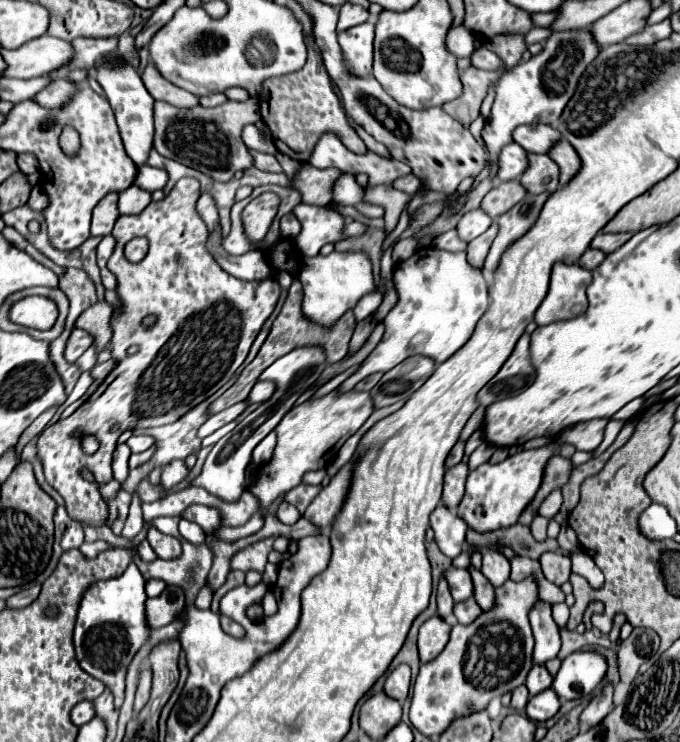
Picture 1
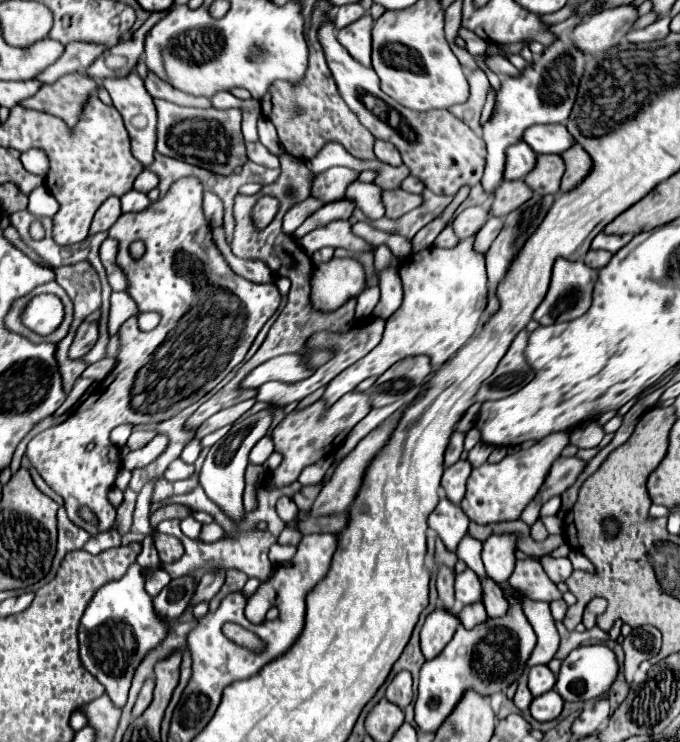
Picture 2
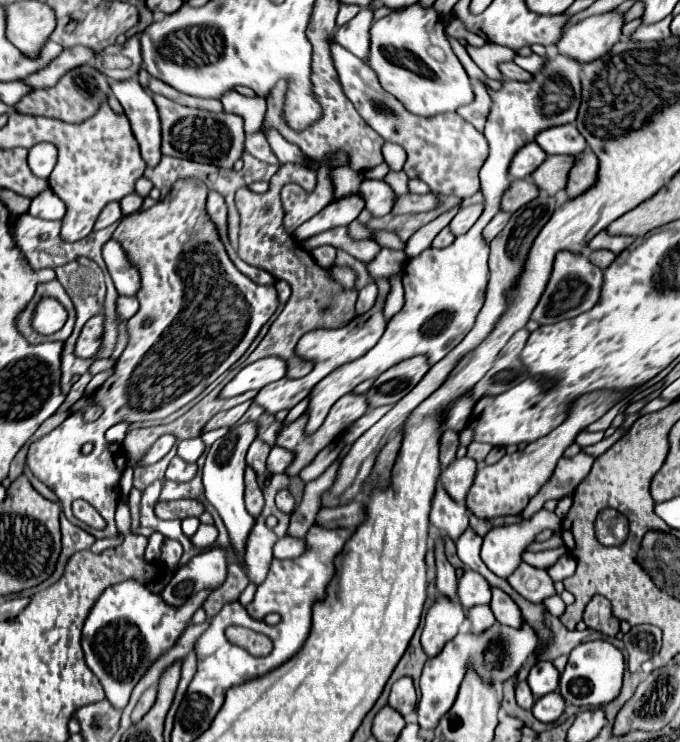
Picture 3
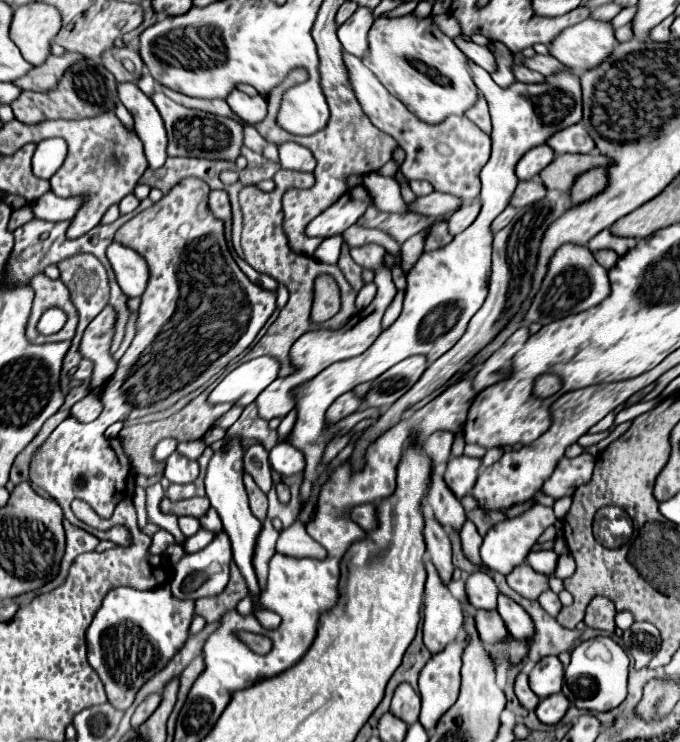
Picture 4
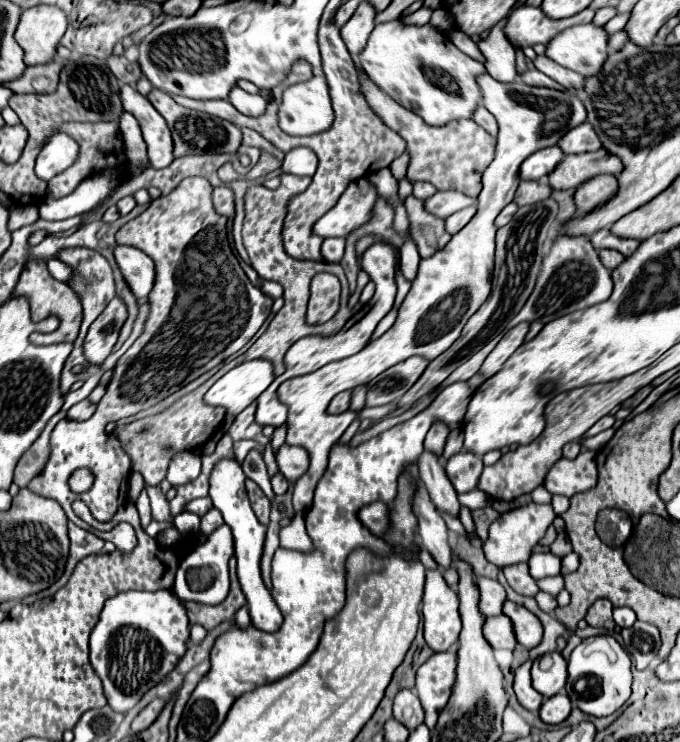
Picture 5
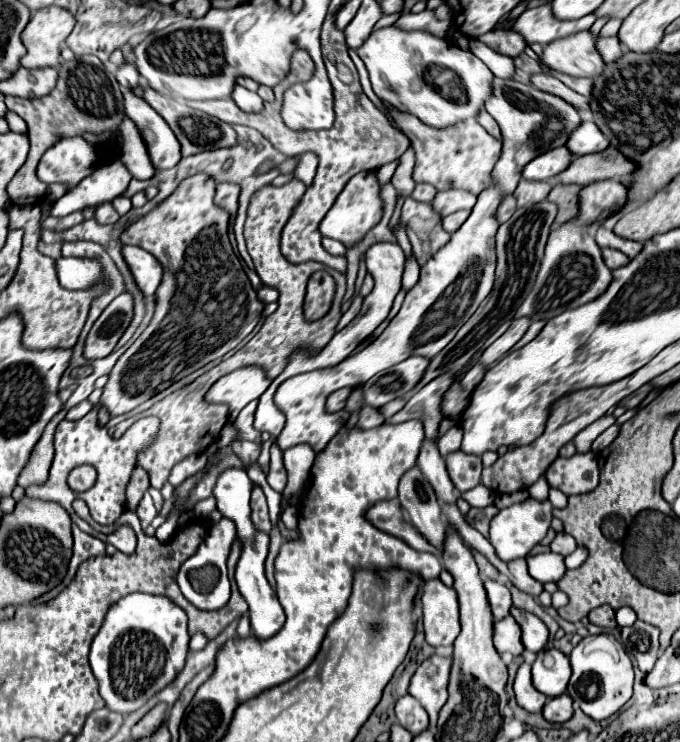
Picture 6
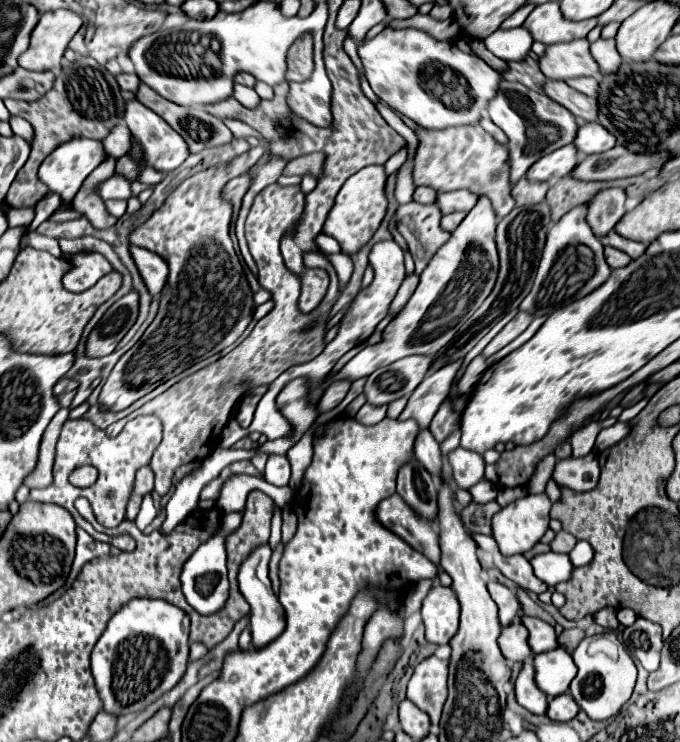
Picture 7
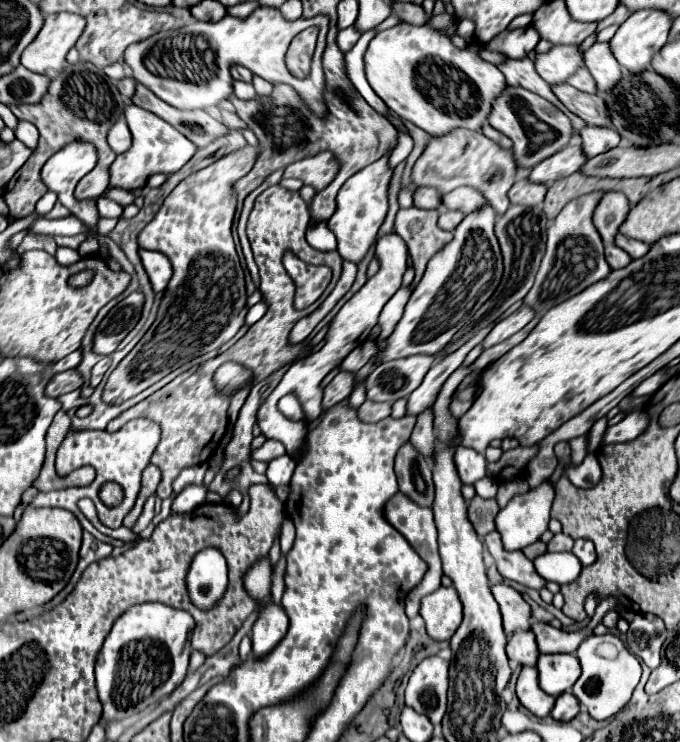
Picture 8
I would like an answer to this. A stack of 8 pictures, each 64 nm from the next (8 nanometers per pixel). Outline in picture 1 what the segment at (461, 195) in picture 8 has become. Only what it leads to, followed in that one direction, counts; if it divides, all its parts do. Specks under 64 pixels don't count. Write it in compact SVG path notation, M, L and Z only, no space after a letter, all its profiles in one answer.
M378 184L378 186L366 186L364 188L364 202L368 204L380 204L386 208L384 214L384 230L386 234L390 234L396 224L398 224L398 216L402 214L404 206L408 204L410 196L388 186L388 184Z

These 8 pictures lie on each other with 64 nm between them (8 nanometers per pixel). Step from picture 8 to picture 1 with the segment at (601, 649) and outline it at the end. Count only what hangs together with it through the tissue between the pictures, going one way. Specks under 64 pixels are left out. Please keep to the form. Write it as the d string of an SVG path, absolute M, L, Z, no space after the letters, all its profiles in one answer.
M574 652L570 654L558 674L554 676L552 688L560 700L574 700L592 694L606 674L606 660L596 652Z

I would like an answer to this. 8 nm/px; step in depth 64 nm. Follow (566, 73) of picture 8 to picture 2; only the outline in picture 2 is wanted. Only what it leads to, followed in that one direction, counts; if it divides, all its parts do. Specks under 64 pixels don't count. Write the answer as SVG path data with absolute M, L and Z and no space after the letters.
M624 4L604 10L586 22L578 24L570 40L586 54L604 52L604 48L616 46L638 20L638 6Z

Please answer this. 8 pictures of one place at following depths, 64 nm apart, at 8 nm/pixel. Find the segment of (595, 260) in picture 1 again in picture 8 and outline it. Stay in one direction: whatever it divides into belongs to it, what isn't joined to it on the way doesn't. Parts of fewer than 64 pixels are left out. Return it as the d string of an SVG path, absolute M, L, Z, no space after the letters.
M608 244L608 246L606 246L606 260L608 260L610 268L616 270L616 268L624 268L624 266L628 266L632 258L630 258L622 248L616 248L614 244Z

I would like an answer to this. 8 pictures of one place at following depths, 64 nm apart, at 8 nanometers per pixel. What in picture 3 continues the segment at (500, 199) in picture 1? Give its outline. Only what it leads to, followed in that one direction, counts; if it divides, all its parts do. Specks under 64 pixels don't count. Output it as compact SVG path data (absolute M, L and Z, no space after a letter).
M512 180L510 188L504 192L500 200L500 210L514 212L520 206L528 204L538 196L538 188L532 184L532 180Z

